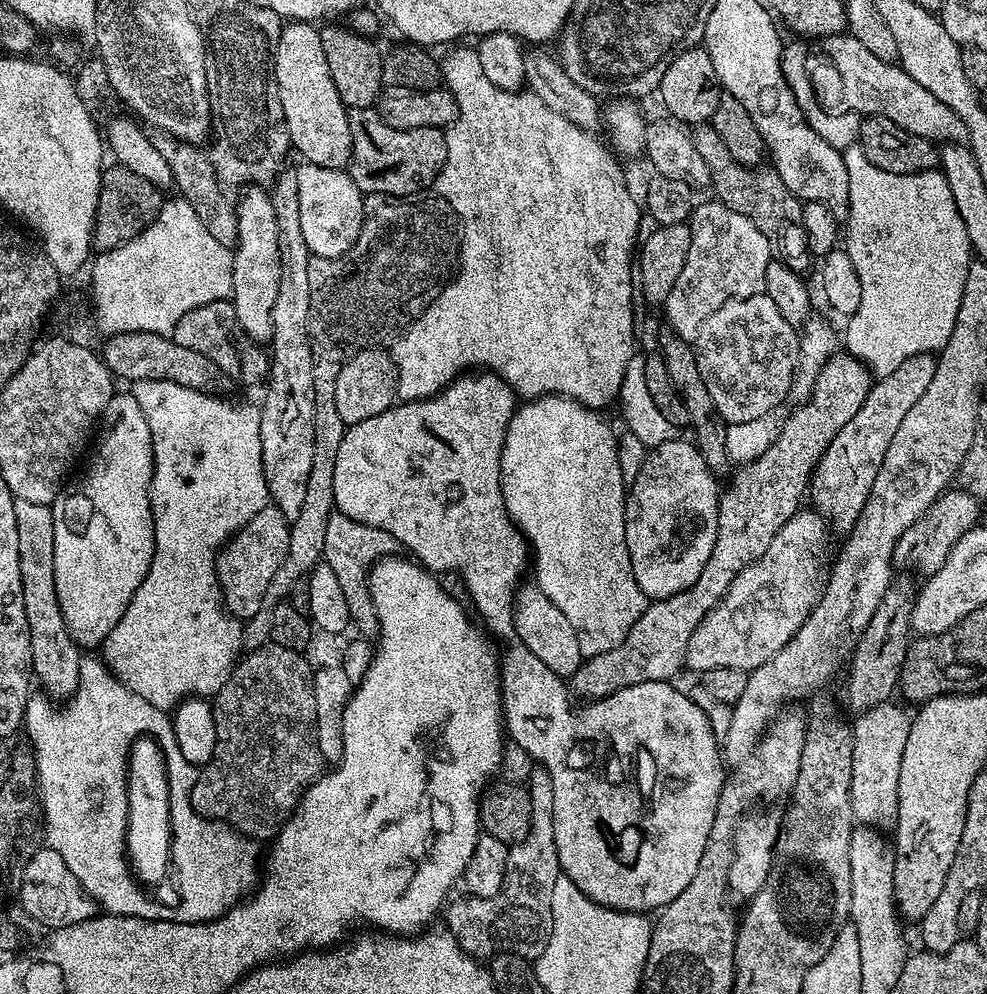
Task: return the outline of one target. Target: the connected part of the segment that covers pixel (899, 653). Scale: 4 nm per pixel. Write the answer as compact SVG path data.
M900 582L893 583L880 600L874 618L860 635L860 641L853 649L848 668L848 685L844 688L844 700L853 714L861 714L869 708L891 701L900 682L900 672L908 656L910 633L912 632L913 589Z

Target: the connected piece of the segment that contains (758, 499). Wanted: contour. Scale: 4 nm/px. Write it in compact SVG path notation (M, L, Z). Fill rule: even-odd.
M835 354L826 361L821 373L818 374L816 386L811 395L803 401L788 416L788 421L779 425L779 432L776 440L769 446L764 454L748 463L741 463L739 467L731 473L732 488L728 488L719 493L720 513L718 514L718 534L714 542L714 550L702 566L702 574L698 574L698 582L678 594L674 594L665 600L653 600L648 607L644 609L642 618L630 626L630 634L614 650L606 650L606 654L587 657L581 663L579 670L570 678L570 688L573 693L585 696L585 701L591 702L601 700L603 696L613 696L618 690L626 686L638 686L638 682L658 682L659 680L671 681L672 676L680 672L680 668L685 667L684 659L690 638L694 630L706 618L710 609L724 597L730 582L738 578L746 566L750 566L762 554L766 554L766 546L774 542L774 534L786 526L786 522L795 512L801 511L802 504L800 499L805 499L806 493L810 488L812 473L816 471L816 463L822 458L826 446L834 442L834 434L862 410L862 402L866 402L868 391L872 389L874 377L868 371L868 367L854 357L847 354Z

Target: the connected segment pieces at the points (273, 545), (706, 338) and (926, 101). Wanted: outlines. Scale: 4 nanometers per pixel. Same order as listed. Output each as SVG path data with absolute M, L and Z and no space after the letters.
M269 502L221 548L216 557L216 577L222 589L224 607L237 620L248 621L264 606L266 586L270 586L270 578L274 578L274 570L278 570L282 558L286 558L289 546L290 522L280 508Z
M765 294L726 302L718 306L706 322L702 322L694 341L698 370L702 374L702 382L706 382L706 390L710 390L710 398L714 398L716 412L722 414L725 424L762 419L775 413L775 408L784 399L789 399L799 357L799 342L797 329L782 318L781 311Z
M850 34L823 37L824 52L832 59L836 72L840 75L840 92L847 107L861 117L881 116L888 118L904 130L921 135L933 142L960 142L965 139L964 123L946 102L938 102L930 90L918 86L914 78L900 67L899 63L888 63L874 58L858 38Z

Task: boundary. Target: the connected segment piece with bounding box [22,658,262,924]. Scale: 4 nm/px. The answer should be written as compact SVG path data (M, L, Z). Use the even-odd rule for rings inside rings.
M81 659L80 681L76 687L76 694L63 706L54 706L53 701L47 695L39 695L33 695L29 699L24 711L22 728L25 733L28 731L29 742L27 741L27 743L30 745L32 755L36 757L36 781L40 783L40 806L42 809L42 840L47 847L53 848L62 856L62 862L66 864L70 874L96 901L97 905L109 904L112 907L109 909L114 910L117 916L134 916L137 915L138 910L144 910L144 907L153 907L151 915L155 919L171 920L177 924L202 924L206 920L216 920L219 916L224 915L257 883L258 873L262 868L262 852L256 849L257 841L245 836L243 832L236 831L226 823L218 820L206 820L192 809L192 787L196 784L198 768L197 765L186 762L186 758L182 758L182 750L178 750L178 742L174 738L172 721L165 709L150 706L150 702L146 702L146 698L138 698L138 694L134 694L126 686L122 686L122 682L109 672L108 665L103 659ZM131 871L145 872L148 876L139 880L138 877L132 876ZM143 887L156 892L156 897L147 896Z

